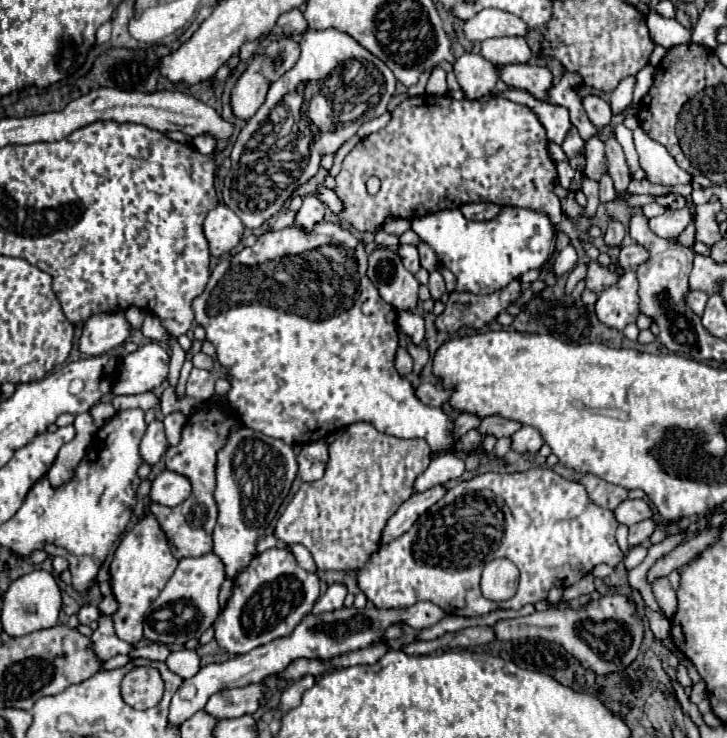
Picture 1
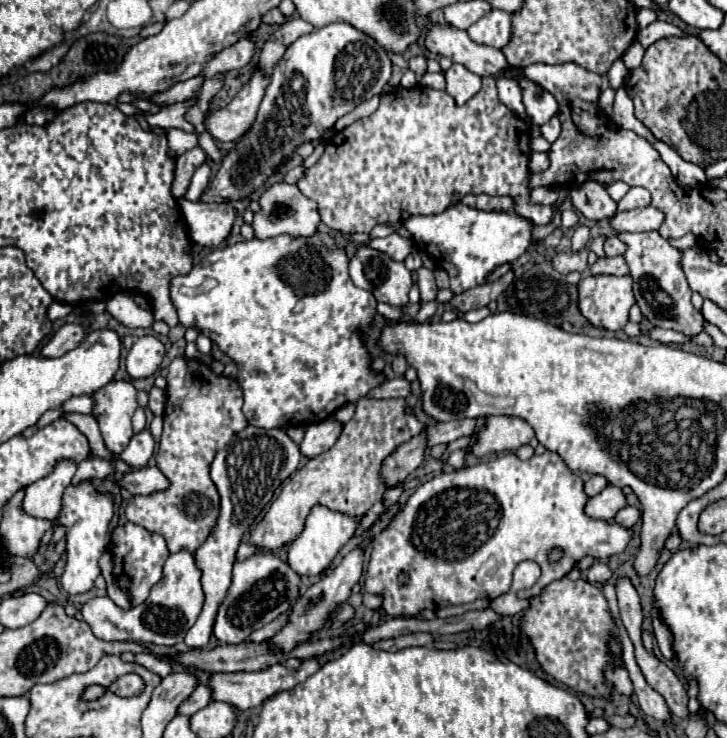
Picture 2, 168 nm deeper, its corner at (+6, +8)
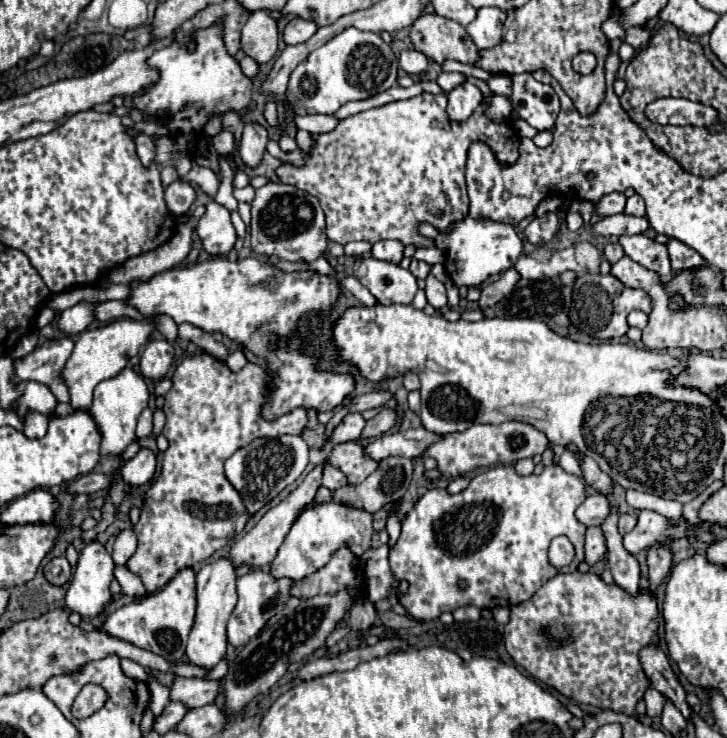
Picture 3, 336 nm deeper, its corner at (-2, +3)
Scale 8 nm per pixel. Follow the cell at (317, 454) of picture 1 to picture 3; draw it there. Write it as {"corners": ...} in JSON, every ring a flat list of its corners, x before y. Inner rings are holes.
{"corners":[[348,413,342,423,334,429,332,433,332,441,334,443,346,443,346,441,352,441,352,439,358,439,362,429,366,425,366,419,360,415,360,413]]}

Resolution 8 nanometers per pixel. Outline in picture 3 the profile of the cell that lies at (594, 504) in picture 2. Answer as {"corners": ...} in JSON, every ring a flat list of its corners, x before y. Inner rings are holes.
{"corners":[[596,493,596,495,590,495,582,501,582,505,576,509,576,519,580,523,584,523,586,527,588,525,600,525,610,513,610,503,608,503,608,497]]}

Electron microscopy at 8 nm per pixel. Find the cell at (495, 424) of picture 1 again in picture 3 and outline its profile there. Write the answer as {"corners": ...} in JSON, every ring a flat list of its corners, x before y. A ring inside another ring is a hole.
{"corners":[[424,427,406,429,406,431,392,431,392,433,386,433,382,437,372,439,364,447,364,453,366,453,366,457,370,457,374,461,382,461,382,459,392,457,392,455,416,459,418,455,424,453,424,449,428,445,436,443,440,437,442,435,430,433]]}

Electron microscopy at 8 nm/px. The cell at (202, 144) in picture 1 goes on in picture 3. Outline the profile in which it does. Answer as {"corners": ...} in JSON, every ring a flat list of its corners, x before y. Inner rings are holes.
{"corners":[[174,181,164,191,164,201,168,205,168,211,176,217,180,217,188,211,188,207,194,203,194,197,196,197,194,189,188,183,182,183,182,181]]}

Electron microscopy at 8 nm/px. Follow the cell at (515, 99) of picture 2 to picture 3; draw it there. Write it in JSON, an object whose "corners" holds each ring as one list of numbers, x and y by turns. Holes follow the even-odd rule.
{"corners":[[504,75,504,77,492,77,490,81,488,81,488,87,494,91,494,93,500,93,500,95,510,95,512,93,512,81,510,81,510,77,508,75]]}

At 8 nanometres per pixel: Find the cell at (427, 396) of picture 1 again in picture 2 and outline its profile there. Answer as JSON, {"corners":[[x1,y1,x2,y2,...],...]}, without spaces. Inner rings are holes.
{"corners":[[394,378,394,380,386,380,382,386,374,388,368,398,406,398,410,396,412,386,406,378]]}

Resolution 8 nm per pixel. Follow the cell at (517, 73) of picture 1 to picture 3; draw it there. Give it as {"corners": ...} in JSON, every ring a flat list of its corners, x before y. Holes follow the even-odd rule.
{"corners":[[424,13,414,21,410,25,410,39,418,51,436,63,446,59,474,63,478,59,478,49,466,29,436,13]]}

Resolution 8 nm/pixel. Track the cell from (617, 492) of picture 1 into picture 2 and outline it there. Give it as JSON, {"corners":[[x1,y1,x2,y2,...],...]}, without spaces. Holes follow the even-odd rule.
{"corners":[[596,474,596,476,590,476,590,478,584,482,584,492,586,492,586,496,592,498,592,496,600,494,606,486,608,486,608,480,606,480,604,476]]}

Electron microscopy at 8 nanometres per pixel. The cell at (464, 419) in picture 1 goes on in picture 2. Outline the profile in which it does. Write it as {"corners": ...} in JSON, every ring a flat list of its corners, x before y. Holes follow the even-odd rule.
{"corners":[[420,432,412,440,398,446,382,464,382,478,386,486,394,486,398,482,404,482,424,460,428,432]]}

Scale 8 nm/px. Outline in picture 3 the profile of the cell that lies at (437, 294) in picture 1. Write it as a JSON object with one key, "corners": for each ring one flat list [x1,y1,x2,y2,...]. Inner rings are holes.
{"corners":[[432,273,426,277,426,287,424,287,424,291,426,291,428,303,430,303,434,309,446,307,446,303,448,303,448,299,446,299,446,287,444,287,444,283,438,281]]}

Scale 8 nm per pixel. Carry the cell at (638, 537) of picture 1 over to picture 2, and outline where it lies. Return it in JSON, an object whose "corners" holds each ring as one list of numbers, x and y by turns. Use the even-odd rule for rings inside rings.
{"corners":[[626,506,616,514,614,520,616,520,616,524,620,524,624,528,634,528,638,524,638,520,640,520,640,510,634,508,634,506]]}

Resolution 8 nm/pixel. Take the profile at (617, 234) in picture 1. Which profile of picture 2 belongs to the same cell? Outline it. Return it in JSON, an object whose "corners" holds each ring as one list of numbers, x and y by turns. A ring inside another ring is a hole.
{"corners":[[586,182,570,192,572,204,590,220,610,220,616,214,616,202,608,196,606,188,596,182]]}

